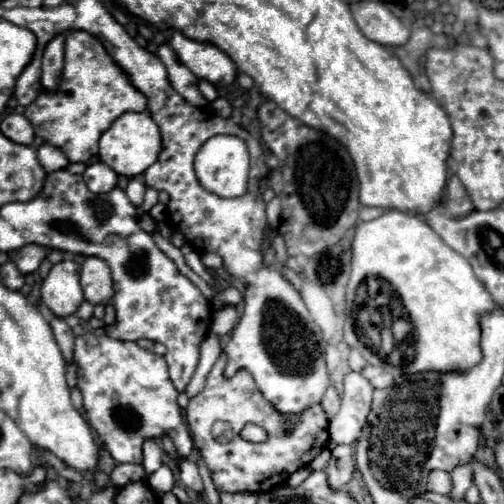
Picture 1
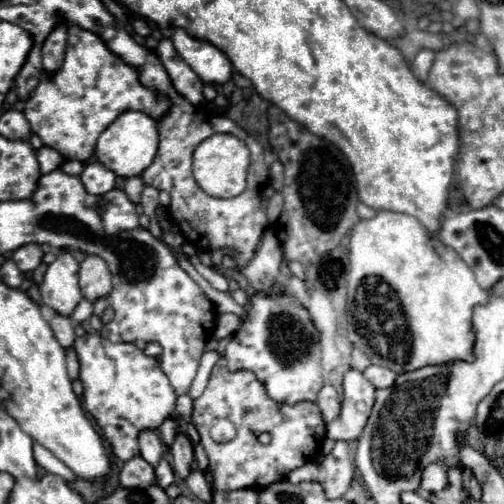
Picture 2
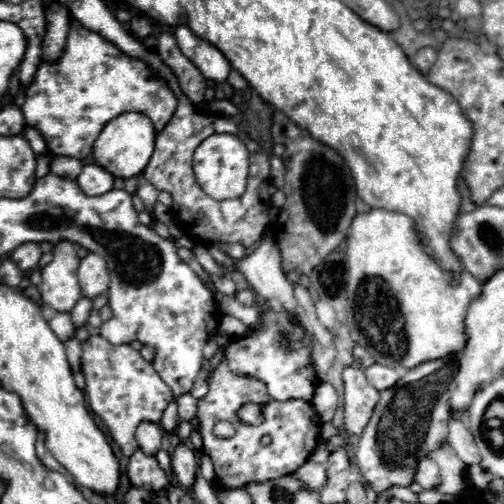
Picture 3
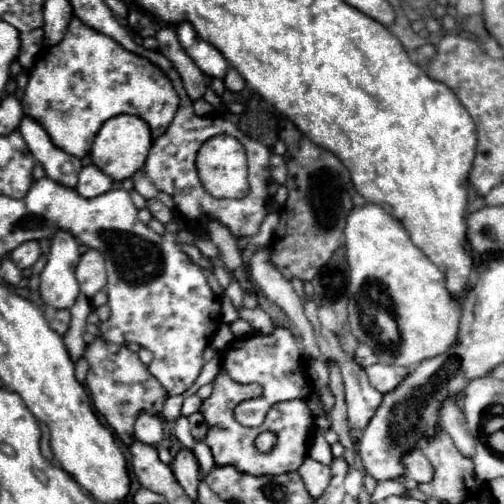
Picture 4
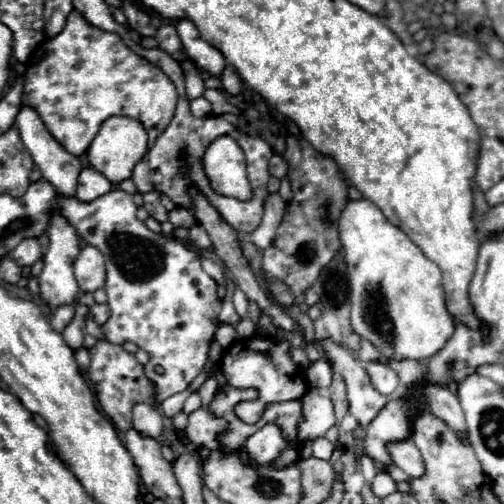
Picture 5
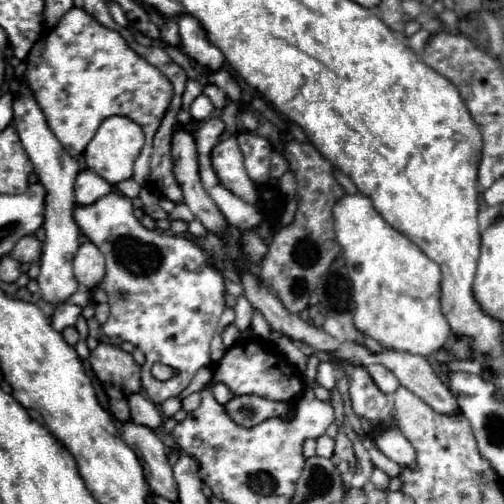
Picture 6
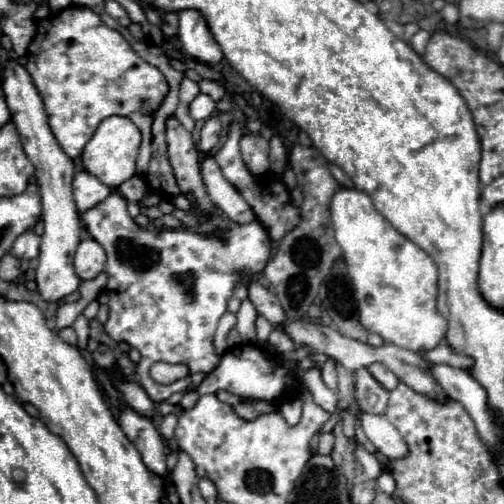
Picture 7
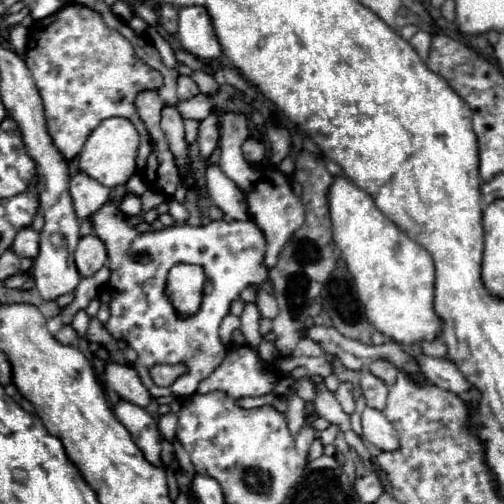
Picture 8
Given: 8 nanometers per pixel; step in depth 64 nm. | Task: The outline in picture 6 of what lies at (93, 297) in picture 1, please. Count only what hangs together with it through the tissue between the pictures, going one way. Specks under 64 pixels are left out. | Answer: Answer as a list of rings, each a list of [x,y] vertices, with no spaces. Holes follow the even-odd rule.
[[[84,242],[78,248],[74,256],[74,276],[78,284],[86,288],[96,288],[98,284],[102,284],[104,256],[92,242]]]

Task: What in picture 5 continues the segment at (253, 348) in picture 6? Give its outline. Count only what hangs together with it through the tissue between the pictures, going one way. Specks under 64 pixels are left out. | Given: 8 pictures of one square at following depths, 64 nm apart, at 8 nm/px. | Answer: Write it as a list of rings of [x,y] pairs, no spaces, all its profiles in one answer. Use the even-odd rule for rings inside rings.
[[[286,338],[238,340],[224,352],[220,368],[222,368],[222,374],[226,376],[228,384],[232,384],[236,388],[256,388],[260,392],[260,398],[254,400],[254,418],[242,418],[246,424],[256,424],[268,404],[284,402],[284,400],[298,400],[308,390],[304,370],[292,362],[290,342]]]

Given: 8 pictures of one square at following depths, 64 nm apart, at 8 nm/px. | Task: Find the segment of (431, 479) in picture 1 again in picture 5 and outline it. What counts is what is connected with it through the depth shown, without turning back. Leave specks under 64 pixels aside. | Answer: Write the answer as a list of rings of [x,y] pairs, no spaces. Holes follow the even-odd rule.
[[[402,440],[388,446],[392,460],[398,468],[402,468],[410,478],[420,478],[426,472],[424,460],[420,456],[420,450],[412,444],[412,440]]]

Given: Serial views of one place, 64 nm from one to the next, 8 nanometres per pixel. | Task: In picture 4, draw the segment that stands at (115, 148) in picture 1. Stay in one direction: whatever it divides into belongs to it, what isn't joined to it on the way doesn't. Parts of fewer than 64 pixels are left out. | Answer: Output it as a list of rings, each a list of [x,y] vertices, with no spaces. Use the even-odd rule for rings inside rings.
[[[120,114],[120,116],[114,116],[104,122],[104,126],[100,128],[100,132],[94,140],[90,156],[92,156],[92,162],[112,180],[126,180],[144,168],[150,148],[152,148],[152,136],[150,136],[148,124],[140,116]]]

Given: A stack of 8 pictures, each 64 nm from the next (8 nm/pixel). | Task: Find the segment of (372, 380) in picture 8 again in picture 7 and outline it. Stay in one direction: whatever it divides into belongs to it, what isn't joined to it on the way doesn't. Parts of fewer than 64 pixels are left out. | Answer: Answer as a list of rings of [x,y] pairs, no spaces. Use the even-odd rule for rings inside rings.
[[[360,368],[354,372],[354,382],[360,410],[368,414],[384,414],[388,406],[388,392],[374,380],[374,376],[366,368]]]

